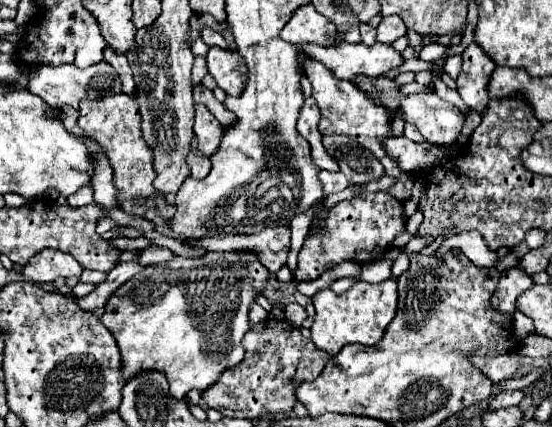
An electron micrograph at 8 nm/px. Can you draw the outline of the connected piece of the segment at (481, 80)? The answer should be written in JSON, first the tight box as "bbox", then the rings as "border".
{"bbox":[457,43,497,113],"border":[[[475,43],[463,51],[463,69],[457,77],[457,91],[471,111],[483,113],[489,103],[489,81],[497,65]]]}

